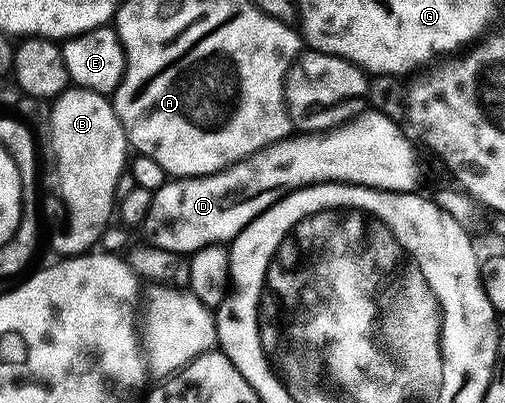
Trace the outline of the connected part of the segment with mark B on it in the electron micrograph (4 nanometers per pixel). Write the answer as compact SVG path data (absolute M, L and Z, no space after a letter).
M69 86L51 101L52 117L48 128L52 131L52 152L56 155L56 176L60 179L60 196L64 199L64 208L68 211L68 232L56 236L52 244L61 253L61 257L79 256L95 249L114 216L115 183L126 172L126 161L130 156L128 137L120 125L120 119L112 101L105 93Z

